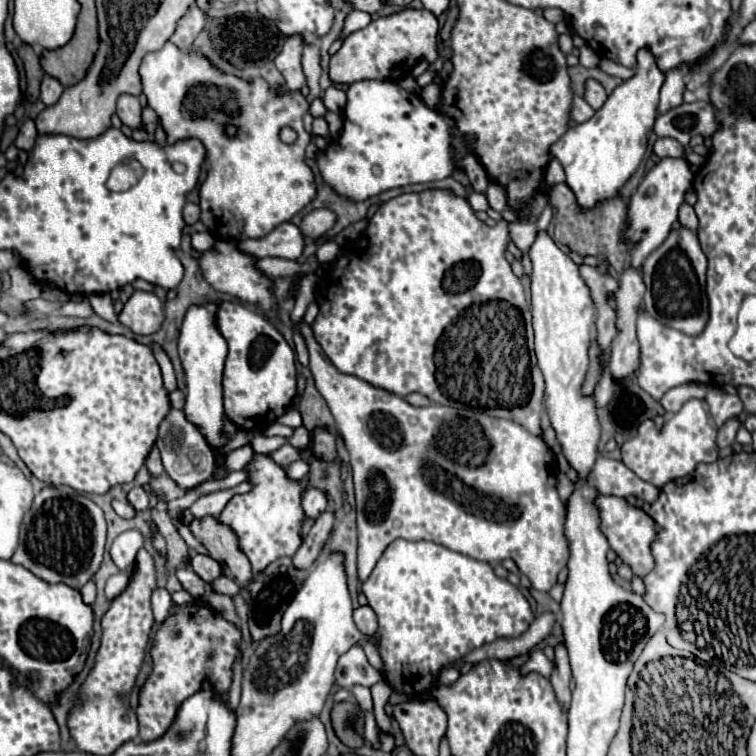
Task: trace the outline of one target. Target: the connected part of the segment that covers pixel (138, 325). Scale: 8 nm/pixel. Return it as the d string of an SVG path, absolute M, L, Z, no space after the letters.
M136 291L124 305L118 319L136 335L152 335L158 333L164 323L164 309L154 293Z

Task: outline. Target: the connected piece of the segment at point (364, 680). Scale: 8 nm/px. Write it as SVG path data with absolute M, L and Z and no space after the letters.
M354 645L338 661L338 669L336 669L336 685L338 687L346 687L346 689L352 689L354 685L372 687L380 679L382 679L382 675L370 667L360 645Z

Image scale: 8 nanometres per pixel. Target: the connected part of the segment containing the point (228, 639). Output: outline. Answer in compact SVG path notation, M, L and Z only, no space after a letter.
M190 603L184 607L174 605L174 617L160 625L156 643L152 647L152 673L142 687L140 705L136 709L140 723L140 739L152 741L166 731L166 725L174 719L178 705L194 695L204 679L210 679L220 693L228 693L232 681L232 663L238 655L242 641L240 631L230 625L206 603Z

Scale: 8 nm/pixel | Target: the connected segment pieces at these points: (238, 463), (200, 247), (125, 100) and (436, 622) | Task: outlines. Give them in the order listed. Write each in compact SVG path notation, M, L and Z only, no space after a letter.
M240 447L240 449L234 449L228 453L226 457L226 469L216 469L218 473L224 473L224 471L240 471L240 469L246 469L246 465L252 461L254 453L250 447Z
M196 232L191 235L191 244L196 251L204 252L213 246L214 237L212 237L211 233L207 232Z
M122 95L122 97L118 99L118 111L116 111L116 113L118 113L120 121L122 121L124 125L128 125L132 131L134 131L134 129L142 129L140 111L142 111L142 107L140 107L138 97L134 97L134 95Z
M392 541L378 559L370 577L364 581L362 593L378 617L384 677L392 689L412 697L426 693L434 685L442 667L450 667L462 655L492 643L494 639L520 637L534 621L534 611L520 589L506 579L496 577L494 569L486 561L466 557L432 541Z

